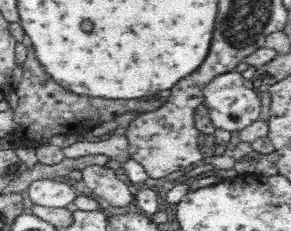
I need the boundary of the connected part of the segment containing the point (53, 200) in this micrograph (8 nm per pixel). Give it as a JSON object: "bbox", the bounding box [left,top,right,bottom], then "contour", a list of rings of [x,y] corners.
{"bbox":[28,180,79,208],"contour":[[[37,180],[29,185],[28,193],[33,205],[46,208],[65,208],[79,195],[71,184],[62,180]]]}

